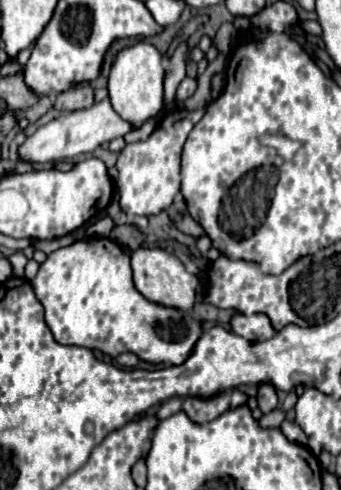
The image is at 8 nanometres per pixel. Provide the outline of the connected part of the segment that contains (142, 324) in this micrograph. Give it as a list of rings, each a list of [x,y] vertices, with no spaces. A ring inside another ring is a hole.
[[[108,237],[82,239],[82,241],[74,241],[68,247],[60,247],[52,251],[46,257],[46,261],[40,265],[38,275],[32,279],[32,287],[36,291],[38,301],[44,307],[46,325],[60,345],[86,347],[110,357],[118,357],[122,353],[134,353],[142,361],[152,365],[178,367],[192,355],[198,339],[202,337],[202,321],[198,317],[182,309],[164,307],[154,301],[148,301],[134,287],[128,251],[116,245]]]

